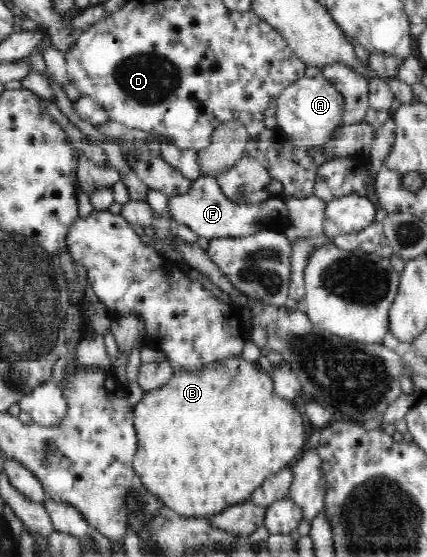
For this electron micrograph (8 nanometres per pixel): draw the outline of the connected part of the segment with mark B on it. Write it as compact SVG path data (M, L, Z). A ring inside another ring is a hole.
M231 357L231 359L219 359L211 365L205 365L201 371L191 373L190 371L179 371L173 377L161 385L159 389L154 389L150 393L144 393L143 399L137 403L133 410L134 426L137 434L137 451L133 458L133 469L141 483L153 495L157 496L165 507L172 509L177 515L183 517L211 517L225 511L231 505L237 505L249 501L251 494L263 481L274 473L287 468L293 464L307 448L307 433L301 413L293 404L275 394L273 380L268 373L256 365L255 361L247 361L242 357Z

